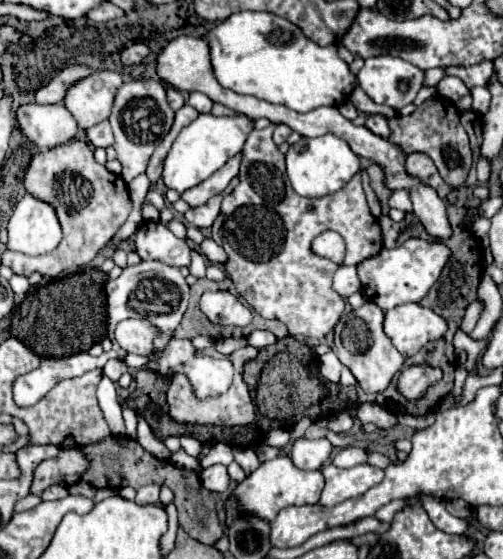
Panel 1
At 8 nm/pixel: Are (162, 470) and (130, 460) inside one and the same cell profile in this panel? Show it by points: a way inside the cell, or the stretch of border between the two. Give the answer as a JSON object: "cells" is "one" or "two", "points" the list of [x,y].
{"cells":"one","points":[[129,465]]}

